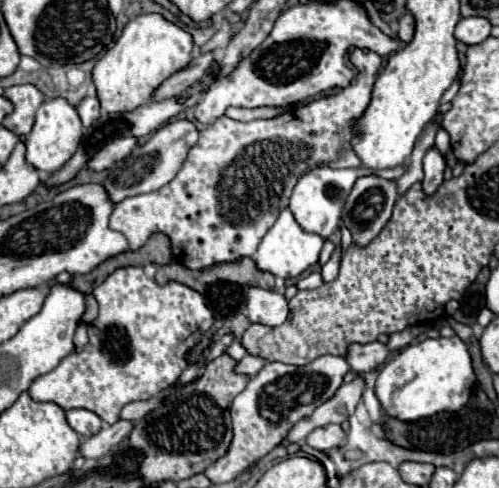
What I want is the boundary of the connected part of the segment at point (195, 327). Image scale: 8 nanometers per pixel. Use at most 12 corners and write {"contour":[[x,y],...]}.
{"contour":[[142,267],[94,289],[90,343],[28,389],[108,425],[170,387],[212,327]]}

